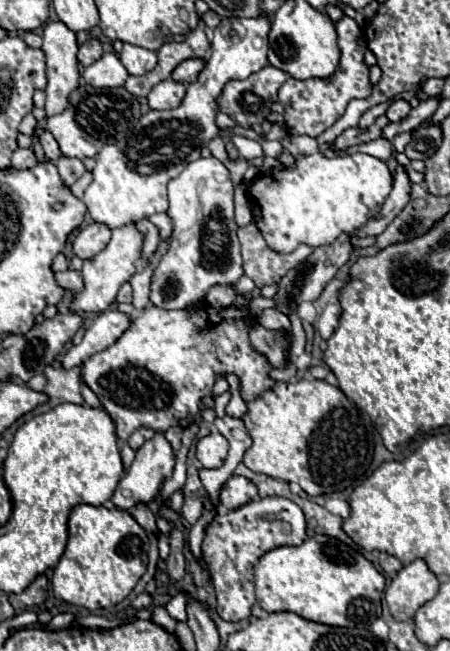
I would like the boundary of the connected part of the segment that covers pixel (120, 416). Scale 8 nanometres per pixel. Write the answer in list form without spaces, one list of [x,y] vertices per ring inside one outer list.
[[[200,304],[192,310],[158,310],[156,306],[144,308],[138,318],[132,320],[130,328],[116,340],[110,348],[90,356],[82,366],[82,380],[98,396],[102,408],[114,418],[116,434],[120,440],[128,440],[138,428],[152,428],[154,432],[166,432],[170,426],[188,428],[194,424],[198,412],[214,406],[212,388],[218,378],[236,374],[240,378],[240,396],[250,402],[272,390],[276,380],[270,378],[274,366],[270,366],[264,354],[258,354],[250,346],[250,330],[254,328],[254,318],[248,308],[212,308]]]

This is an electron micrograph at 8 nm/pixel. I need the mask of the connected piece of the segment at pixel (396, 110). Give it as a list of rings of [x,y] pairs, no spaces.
[[[400,100],[400,102],[390,104],[390,108],[386,110],[386,116],[388,116],[390,122],[398,122],[398,120],[402,120],[408,112],[410,112],[410,104],[404,102],[404,100]]]

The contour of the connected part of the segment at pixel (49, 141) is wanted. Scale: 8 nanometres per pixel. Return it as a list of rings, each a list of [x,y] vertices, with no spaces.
[[[44,130],[44,134],[40,136],[40,144],[42,144],[42,148],[44,148],[44,154],[46,154],[46,158],[50,160],[50,162],[58,162],[58,158],[62,156],[60,154],[60,150],[58,150],[58,144],[56,144],[56,140],[52,138],[52,134],[48,132],[48,130]]]

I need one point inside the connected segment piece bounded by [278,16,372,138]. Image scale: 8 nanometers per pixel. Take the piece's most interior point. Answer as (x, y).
(311, 106)

